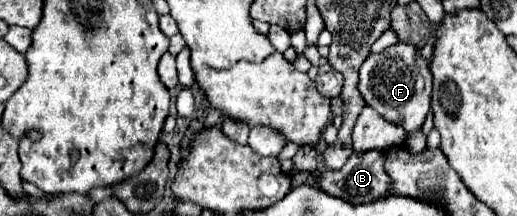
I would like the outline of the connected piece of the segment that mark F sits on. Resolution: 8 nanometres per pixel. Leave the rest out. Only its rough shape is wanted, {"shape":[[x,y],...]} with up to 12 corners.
{"shape":[[412,44],[370,54],[358,88],[384,120],[418,132],[432,74]]}

